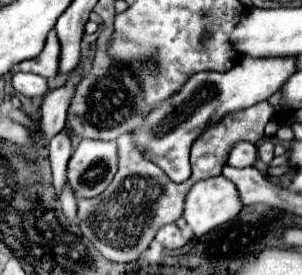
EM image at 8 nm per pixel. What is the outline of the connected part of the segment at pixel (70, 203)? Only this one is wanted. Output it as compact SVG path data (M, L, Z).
M65 183L62 194L60 196L62 204L62 212L67 219L73 218L77 215L77 201L75 196L67 183Z

